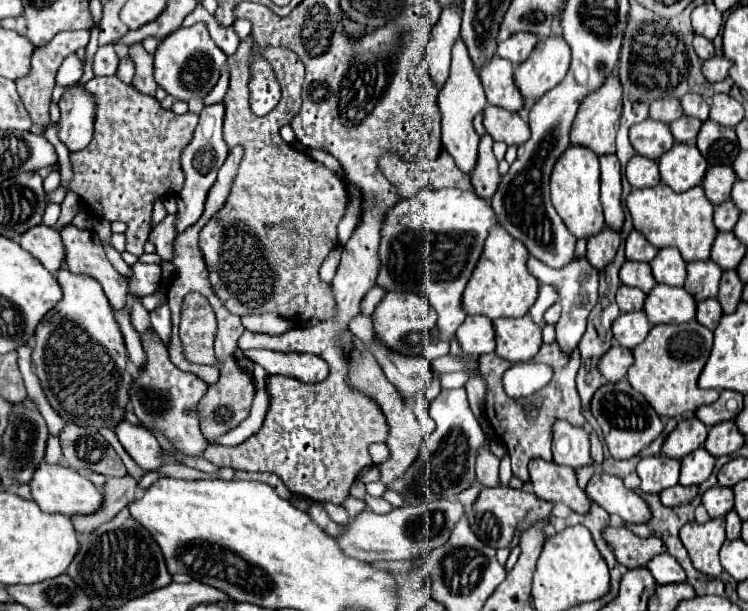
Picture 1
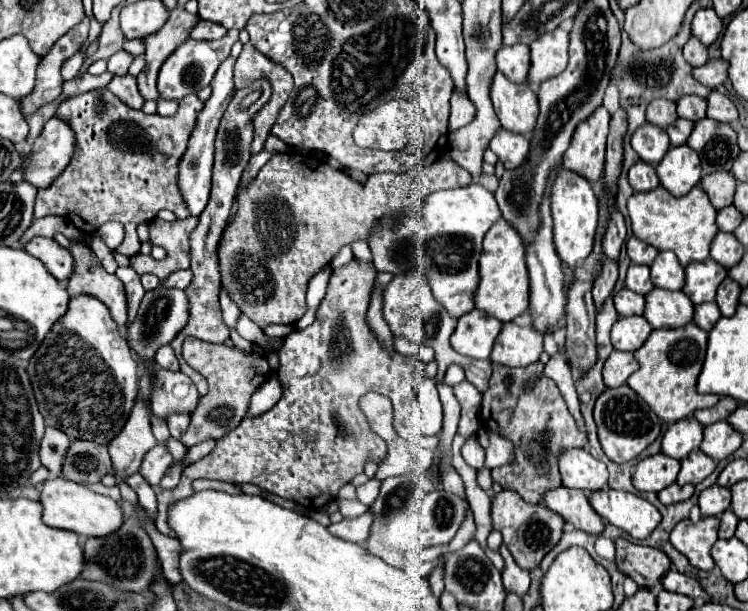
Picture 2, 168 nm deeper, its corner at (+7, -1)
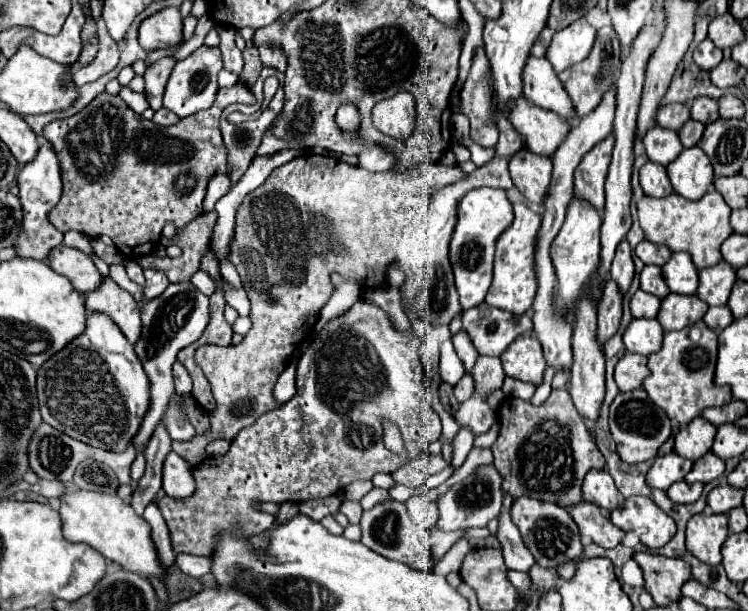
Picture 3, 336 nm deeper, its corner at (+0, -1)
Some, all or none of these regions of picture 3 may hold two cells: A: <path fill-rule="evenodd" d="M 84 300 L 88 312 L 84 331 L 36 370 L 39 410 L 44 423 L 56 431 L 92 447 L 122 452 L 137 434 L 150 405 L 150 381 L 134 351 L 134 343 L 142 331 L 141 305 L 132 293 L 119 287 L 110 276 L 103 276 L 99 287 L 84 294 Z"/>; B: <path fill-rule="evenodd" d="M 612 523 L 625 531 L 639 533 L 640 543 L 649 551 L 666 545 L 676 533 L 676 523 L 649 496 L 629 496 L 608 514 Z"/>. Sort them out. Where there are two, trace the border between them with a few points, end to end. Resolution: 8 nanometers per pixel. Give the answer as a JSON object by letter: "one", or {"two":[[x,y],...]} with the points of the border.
{"A":{"two":[[88,312],[105,312],[117,325],[122,335],[133,344]]},"B":"one"}

